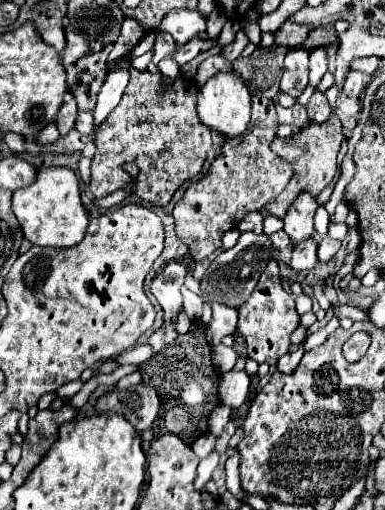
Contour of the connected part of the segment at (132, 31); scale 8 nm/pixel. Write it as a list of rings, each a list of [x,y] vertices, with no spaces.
[[[126,18],[123,25],[121,25],[120,35],[107,58],[107,62],[127,55],[131,49],[126,48],[136,46],[145,35],[146,31],[142,29],[141,25],[136,20]]]

